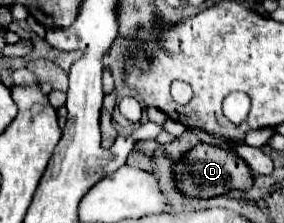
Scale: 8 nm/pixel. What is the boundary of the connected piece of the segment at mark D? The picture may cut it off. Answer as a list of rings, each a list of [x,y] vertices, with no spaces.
[[[196,145],[192,151],[186,153],[186,159],[176,167],[176,177],[178,177],[178,185],[184,187],[188,193],[192,193],[194,197],[212,197],[212,195],[222,195],[230,189],[248,189],[252,187],[252,171],[248,169],[248,165],[236,157],[232,151],[220,149],[220,147],[212,147],[212,145]]]

